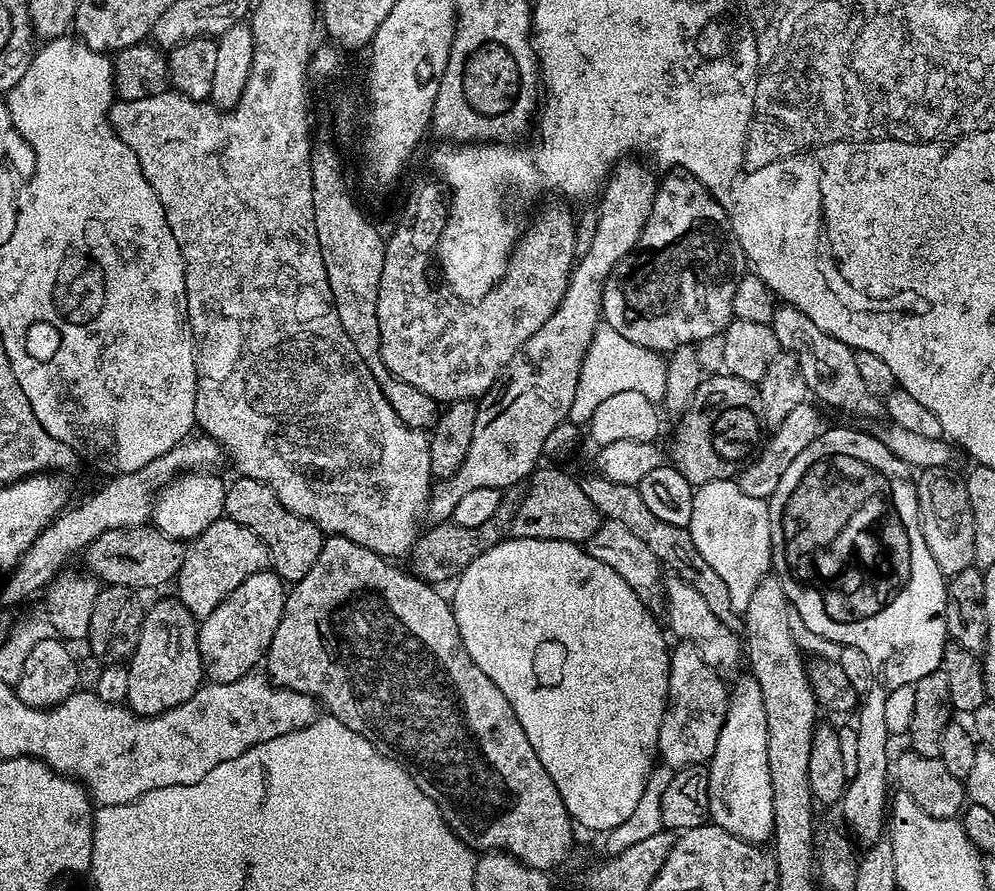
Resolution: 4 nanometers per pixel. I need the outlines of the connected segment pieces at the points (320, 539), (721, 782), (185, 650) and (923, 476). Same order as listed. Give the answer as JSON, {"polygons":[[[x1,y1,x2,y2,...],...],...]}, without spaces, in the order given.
{"polygons":[[[240,476,233,484,229,483,225,490,224,516,258,534,258,538,268,548,271,567,285,582,306,578,314,562,318,562,318,554,326,539,325,533,314,522,286,510,286,506,278,502,274,490,270,490,270,486,261,480]],[[744,674,736,685,731,685,722,734,718,734,718,746,707,769,711,823,751,844,763,845,764,840,771,841,774,810,766,750,766,706,762,706,762,690,751,675]],[[171,599,160,600,145,611,138,646,126,664,130,674,126,704,137,716,160,716,189,700,206,680,198,650,198,621,182,606,180,599]],[[925,468,914,480,920,507,920,529,926,538,930,558,938,562,938,570,946,578,962,574,962,570,976,564,974,510,964,480,950,473,948,468]]]}

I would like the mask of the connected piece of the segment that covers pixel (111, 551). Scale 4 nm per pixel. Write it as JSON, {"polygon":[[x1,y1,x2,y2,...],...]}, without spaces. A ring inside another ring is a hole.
{"polygon":[[155,526,115,528,88,545,86,568,104,586,117,584,137,590,160,588,163,584,171,585,175,581,187,553,185,541,168,537]]}

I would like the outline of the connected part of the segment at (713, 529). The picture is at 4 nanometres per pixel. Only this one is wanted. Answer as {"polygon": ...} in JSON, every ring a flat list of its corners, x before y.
{"polygon":[[715,479,695,489,693,513,687,526,695,548,730,590,733,611,742,614,772,561,768,503,743,494,737,481]]}

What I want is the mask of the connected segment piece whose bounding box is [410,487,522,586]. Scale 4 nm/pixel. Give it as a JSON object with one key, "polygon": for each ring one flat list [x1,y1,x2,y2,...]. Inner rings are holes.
{"polygon":[[519,487,507,489,500,497,500,505,497,510,482,526,467,527,445,522,432,524,429,532,421,531,416,537,416,546,410,553,411,575,417,576,420,580,433,586,440,586,443,580,450,579,449,581,451,581,453,578,459,577,464,568,470,566,470,562,474,558,478,558,478,554,486,554,486,550,490,550,509,535,516,507,520,505,521,495]]}

